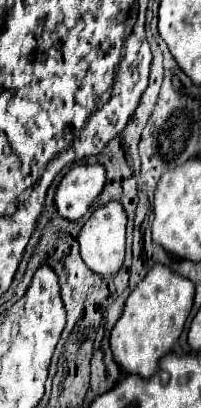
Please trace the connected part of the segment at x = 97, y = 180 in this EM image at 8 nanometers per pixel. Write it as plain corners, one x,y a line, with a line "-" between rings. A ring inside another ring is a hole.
76,165
60,181
54,205
64,219
80,219
98,197
106,183
106,169
102,165

